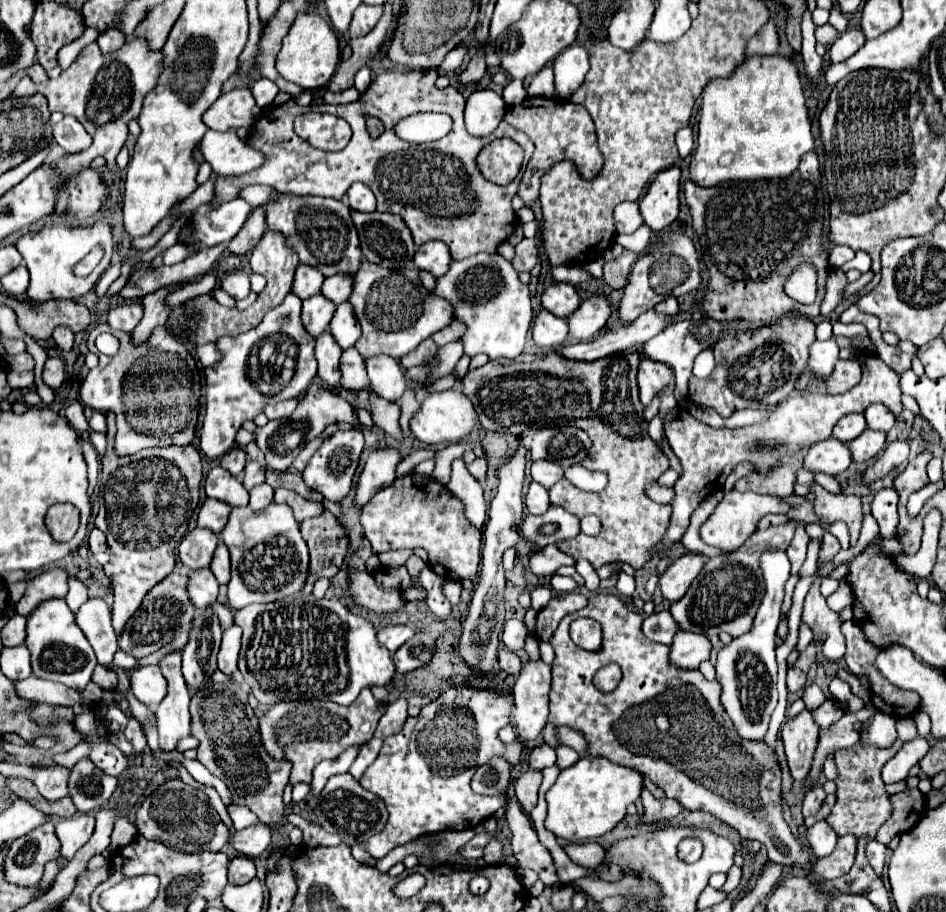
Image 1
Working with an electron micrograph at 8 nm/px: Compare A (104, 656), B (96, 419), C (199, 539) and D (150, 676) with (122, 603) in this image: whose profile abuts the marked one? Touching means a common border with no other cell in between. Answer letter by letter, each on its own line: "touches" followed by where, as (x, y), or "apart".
A: touches (112, 624)
B: touches (105, 422)
C: touches (178, 545)
D: apart

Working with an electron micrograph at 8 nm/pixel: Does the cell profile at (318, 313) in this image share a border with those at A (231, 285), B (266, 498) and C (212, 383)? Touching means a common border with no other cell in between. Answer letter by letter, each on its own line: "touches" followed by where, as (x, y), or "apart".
A: apart
B: apart
C: touches (303, 323)

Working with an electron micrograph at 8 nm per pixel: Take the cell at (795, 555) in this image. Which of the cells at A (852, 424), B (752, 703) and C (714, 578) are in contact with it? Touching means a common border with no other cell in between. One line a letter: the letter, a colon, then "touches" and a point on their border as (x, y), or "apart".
A: apart
B: touches (788, 561)
C: touches (792, 536)

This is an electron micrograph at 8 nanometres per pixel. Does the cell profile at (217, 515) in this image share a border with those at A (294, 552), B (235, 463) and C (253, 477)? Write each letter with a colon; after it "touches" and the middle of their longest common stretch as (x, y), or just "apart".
A: touches (226, 522)
B: apart
C: apart

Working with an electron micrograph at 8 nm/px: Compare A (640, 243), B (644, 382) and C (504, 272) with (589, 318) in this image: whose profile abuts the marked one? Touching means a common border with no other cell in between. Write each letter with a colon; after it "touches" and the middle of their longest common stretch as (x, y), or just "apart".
A: apart
B: apart
C: apart

